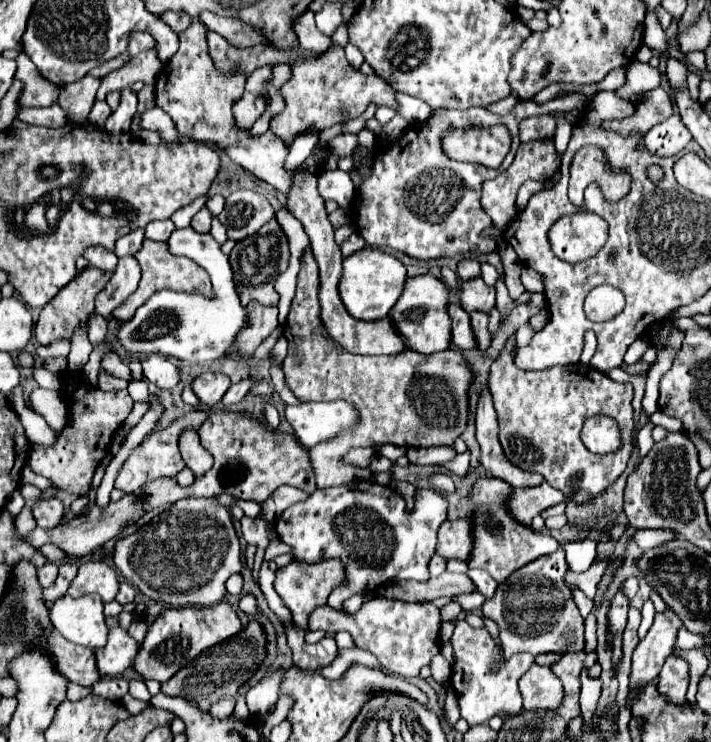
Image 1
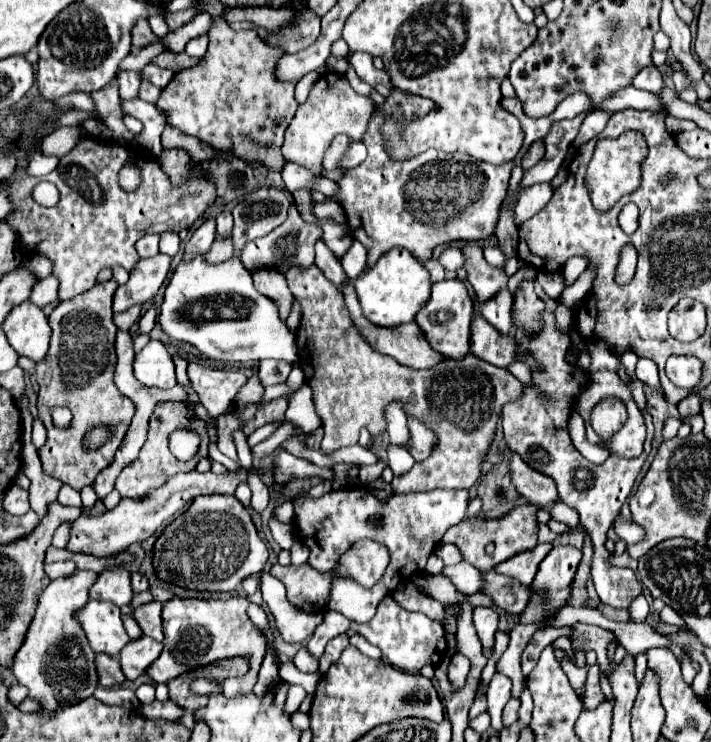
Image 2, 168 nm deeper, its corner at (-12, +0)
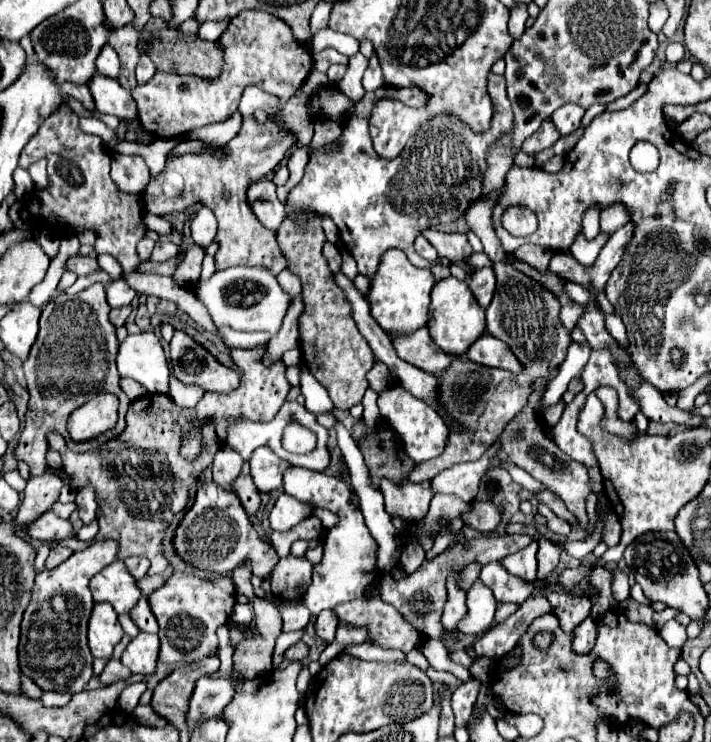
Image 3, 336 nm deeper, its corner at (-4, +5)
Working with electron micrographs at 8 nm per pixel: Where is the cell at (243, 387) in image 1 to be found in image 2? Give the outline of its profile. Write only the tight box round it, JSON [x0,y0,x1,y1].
[258,359,292,387]

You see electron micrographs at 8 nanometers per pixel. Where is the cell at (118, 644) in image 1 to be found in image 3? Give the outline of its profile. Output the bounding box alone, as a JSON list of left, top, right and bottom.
[120,632,158,674]

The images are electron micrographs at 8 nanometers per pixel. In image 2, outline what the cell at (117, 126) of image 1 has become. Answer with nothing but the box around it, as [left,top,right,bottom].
[116,71,140,97]

